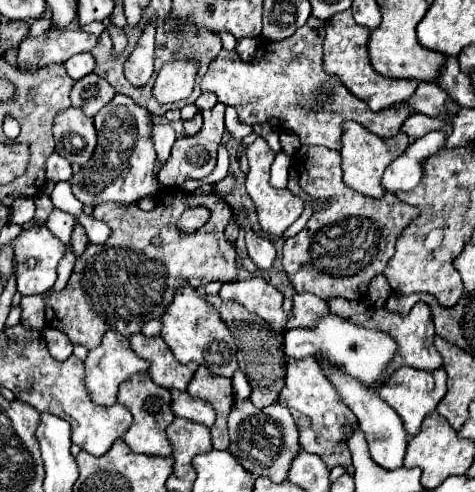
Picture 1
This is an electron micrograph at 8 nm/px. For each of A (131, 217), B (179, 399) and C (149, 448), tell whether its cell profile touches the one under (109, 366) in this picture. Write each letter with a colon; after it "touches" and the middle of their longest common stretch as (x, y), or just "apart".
A: touches (103, 335)
B: apart
C: touches (126, 380)

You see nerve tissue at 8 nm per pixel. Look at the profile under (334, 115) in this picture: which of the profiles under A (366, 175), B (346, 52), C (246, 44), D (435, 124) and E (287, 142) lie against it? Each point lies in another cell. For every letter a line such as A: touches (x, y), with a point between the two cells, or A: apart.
A: touches (365, 128)
B: touches (345, 86)
C: touches (252, 56)
D: touches (403, 123)
E: touches (295, 134)

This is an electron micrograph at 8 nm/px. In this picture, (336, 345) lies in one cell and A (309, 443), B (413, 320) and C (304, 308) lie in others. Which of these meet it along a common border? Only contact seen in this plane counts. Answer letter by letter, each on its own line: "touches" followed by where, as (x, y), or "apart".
A: touches (302, 358)
B: touches (381, 332)
C: touches (310, 326)

